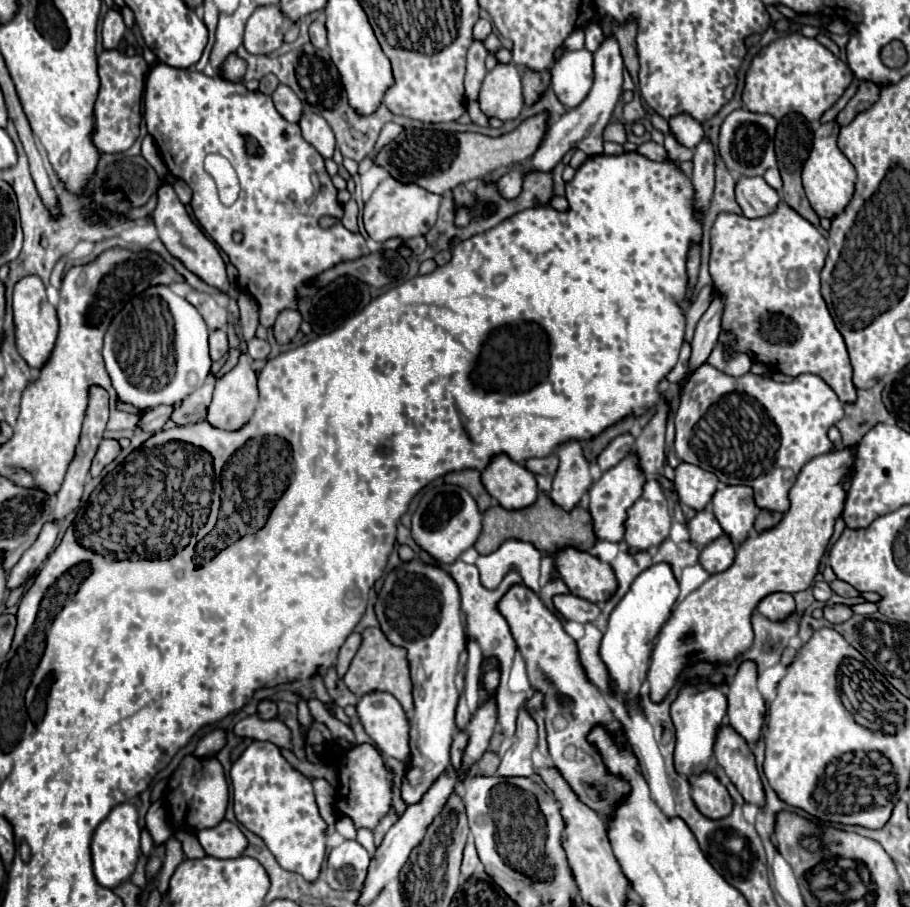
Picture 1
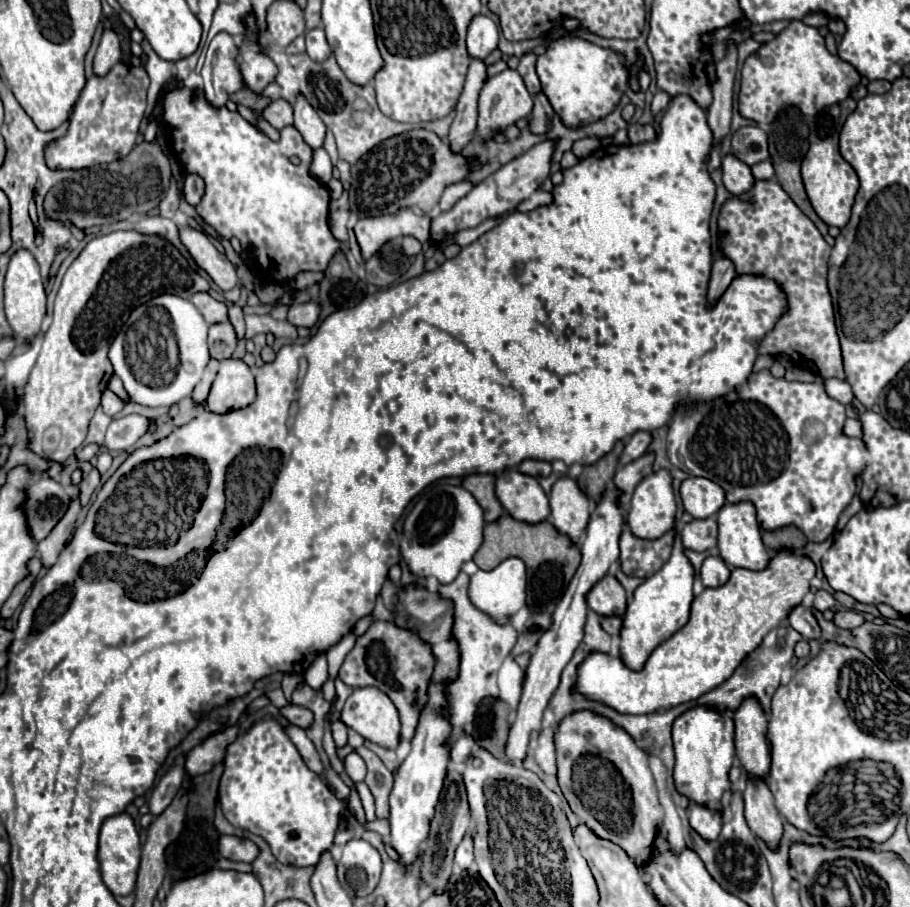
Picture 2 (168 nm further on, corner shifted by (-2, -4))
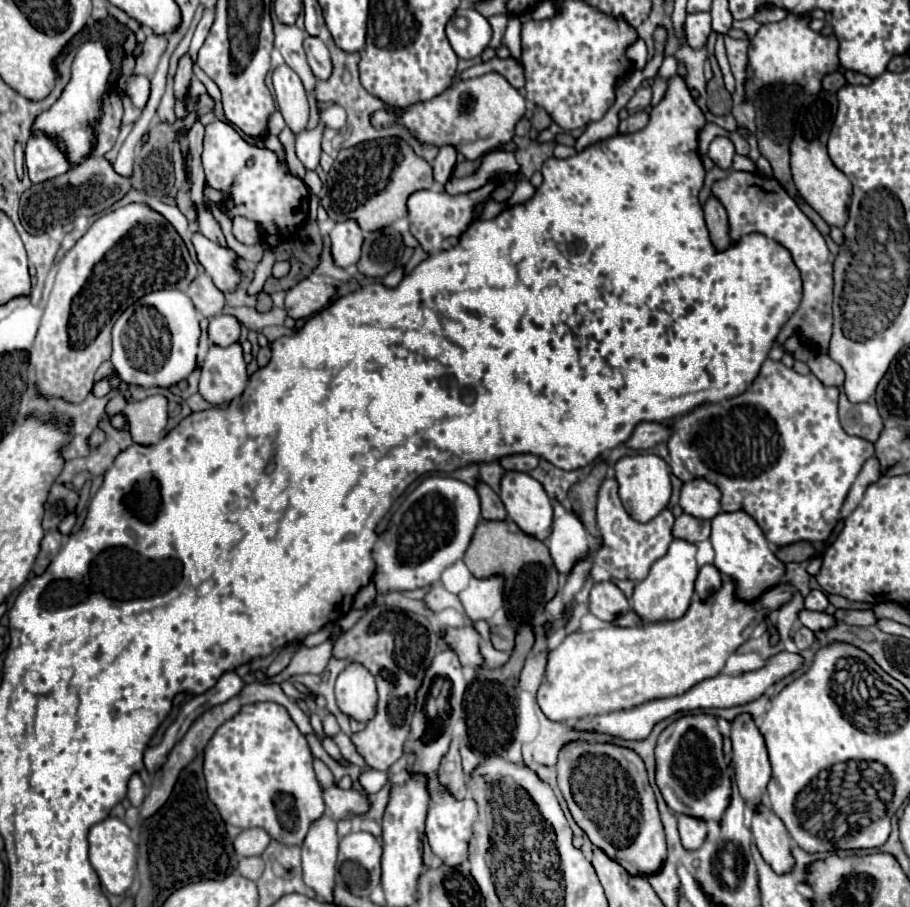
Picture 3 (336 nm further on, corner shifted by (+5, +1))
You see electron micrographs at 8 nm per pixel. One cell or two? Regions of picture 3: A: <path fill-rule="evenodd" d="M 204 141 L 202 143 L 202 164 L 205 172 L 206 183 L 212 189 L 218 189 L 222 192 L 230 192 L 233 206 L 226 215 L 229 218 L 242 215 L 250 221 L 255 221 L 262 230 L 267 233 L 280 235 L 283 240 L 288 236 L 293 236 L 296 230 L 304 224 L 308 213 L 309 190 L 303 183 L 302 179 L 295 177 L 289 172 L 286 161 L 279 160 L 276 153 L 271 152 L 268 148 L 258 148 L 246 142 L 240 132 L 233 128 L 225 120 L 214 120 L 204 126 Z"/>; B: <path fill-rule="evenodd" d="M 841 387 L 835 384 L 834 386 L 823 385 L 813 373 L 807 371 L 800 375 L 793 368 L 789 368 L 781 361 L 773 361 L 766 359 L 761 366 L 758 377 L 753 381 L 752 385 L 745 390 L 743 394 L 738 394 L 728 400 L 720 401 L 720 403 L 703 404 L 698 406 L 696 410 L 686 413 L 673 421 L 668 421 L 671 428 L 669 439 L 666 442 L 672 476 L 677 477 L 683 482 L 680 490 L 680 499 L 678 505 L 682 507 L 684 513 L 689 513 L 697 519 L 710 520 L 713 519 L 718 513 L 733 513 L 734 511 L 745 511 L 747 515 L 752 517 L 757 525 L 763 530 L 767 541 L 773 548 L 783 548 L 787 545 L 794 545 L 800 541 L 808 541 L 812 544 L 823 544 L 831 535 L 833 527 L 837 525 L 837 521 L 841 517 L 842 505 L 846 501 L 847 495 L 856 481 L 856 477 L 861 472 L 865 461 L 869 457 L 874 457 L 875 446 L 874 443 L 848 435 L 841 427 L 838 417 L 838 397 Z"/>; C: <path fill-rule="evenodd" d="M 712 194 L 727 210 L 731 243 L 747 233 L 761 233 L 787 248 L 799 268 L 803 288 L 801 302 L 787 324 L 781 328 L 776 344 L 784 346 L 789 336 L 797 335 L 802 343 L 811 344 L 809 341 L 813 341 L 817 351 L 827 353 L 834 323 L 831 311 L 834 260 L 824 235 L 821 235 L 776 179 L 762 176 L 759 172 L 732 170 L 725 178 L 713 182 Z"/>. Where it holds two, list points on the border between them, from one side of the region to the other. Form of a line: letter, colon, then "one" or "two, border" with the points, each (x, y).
A: one
B: two, border (683, 483), (693, 478), (704, 478), (711, 482), (721, 494), (719, 502), (722, 511)
C: one

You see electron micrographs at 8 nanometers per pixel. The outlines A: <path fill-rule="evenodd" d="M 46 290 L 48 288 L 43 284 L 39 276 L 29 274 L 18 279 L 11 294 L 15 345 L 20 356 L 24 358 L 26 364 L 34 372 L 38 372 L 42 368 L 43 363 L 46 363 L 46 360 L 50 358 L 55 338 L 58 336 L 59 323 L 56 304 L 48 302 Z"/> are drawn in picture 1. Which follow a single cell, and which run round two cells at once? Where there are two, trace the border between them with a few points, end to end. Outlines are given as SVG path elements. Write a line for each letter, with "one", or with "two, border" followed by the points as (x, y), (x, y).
A: one

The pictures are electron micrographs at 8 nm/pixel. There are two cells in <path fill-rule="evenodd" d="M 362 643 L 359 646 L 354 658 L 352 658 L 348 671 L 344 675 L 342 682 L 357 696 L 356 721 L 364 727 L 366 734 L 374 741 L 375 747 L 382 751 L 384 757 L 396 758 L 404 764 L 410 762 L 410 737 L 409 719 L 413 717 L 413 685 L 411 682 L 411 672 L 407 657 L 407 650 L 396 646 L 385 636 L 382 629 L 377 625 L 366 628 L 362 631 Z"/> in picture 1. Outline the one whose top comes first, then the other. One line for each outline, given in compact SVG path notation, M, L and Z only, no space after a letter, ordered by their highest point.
M377 625L363 630L361 636L361 646L359 646L354 658L352 658L342 682L358 699L364 694L374 691L392 694L402 705L407 717L413 717L413 685L407 650L390 642L390 639L385 636L382 629Z
M370 692L359 698L356 708L356 721L364 727L366 734L374 741L375 747L382 751L384 757L396 758L404 764L410 762L409 717L402 705L392 694L386 692Z

